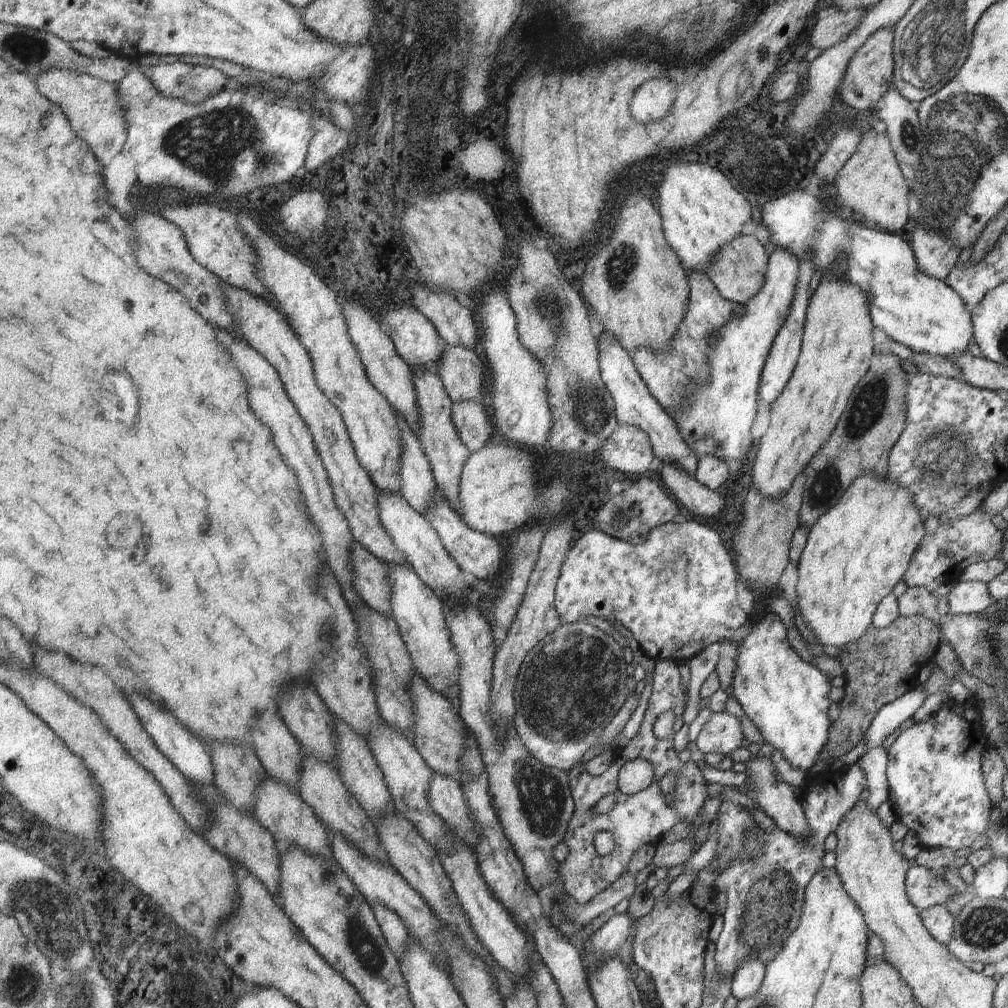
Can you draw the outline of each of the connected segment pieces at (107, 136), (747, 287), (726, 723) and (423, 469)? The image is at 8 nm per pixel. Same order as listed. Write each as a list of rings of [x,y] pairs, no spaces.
[[[51,69],[42,72],[37,78],[39,92],[49,96],[66,112],[73,130],[95,152],[95,156],[107,168],[120,155],[128,139],[128,128],[124,121],[124,109],[121,108],[117,83],[110,83],[91,75],[71,69]]]
[[[737,235],[731,243],[724,245],[712,257],[710,266],[704,271],[704,275],[715,285],[717,292],[725,300],[733,304],[744,305],[759,292],[764,283],[766,256],[763,245],[753,235]]]
[[[711,713],[703,724],[697,738],[694,740],[697,750],[702,753],[713,752],[729,756],[735,748],[741,746],[741,726],[733,718],[733,715],[722,713]]]
[[[395,411],[398,418],[403,442],[404,453],[401,465],[402,496],[422,515],[434,506],[436,494],[439,490],[435,473],[425,454],[420,438],[408,425],[408,422]]]

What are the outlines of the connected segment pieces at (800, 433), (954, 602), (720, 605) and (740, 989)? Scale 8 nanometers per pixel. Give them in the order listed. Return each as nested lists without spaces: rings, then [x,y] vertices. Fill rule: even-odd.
[[[834,260],[833,264],[828,268],[828,271],[822,272],[817,287],[808,298],[808,305],[805,311],[806,317],[801,333],[800,351],[796,363],[790,372],[789,380],[787,380],[785,386],[781,389],[777,398],[769,405],[769,424],[764,434],[760,437],[759,444],[757,444],[755,460],[753,460],[753,466],[749,474],[752,482],[751,487],[755,487],[764,497],[776,499],[789,488],[795,475],[803,470],[808,460],[812,457],[812,454],[821,446],[821,443],[830,436],[830,432],[834,429],[837,419],[843,412],[847,400],[849,400],[850,392],[857,384],[857,381],[868,371],[869,359],[873,352],[873,345],[871,343],[871,328],[873,328],[873,325],[868,313],[868,304],[866,303],[864,292],[857,285],[851,284],[847,279],[844,279],[842,269],[845,268],[846,264],[843,261]]]
[[[957,580],[945,598],[948,600],[949,610],[956,615],[977,615],[993,604],[986,583],[979,581]]]
[[[676,519],[654,529],[649,540],[642,545],[634,545],[627,541],[613,538],[605,534],[605,532],[599,532],[599,530],[591,530],[591,532],[582,535],[570,548],[564,560],[556,588],[556,609],[560,613],[563,625],[578,623],[585,616],[598,616],[607,621],[608,619],[614,620],[633,634],[633,637],[639,642],[642,655],[654,656],[656,660],[661,661],[663,659],[669,659],[678,663],[686,663],[695,653],[703,650],[705,646],[709,646],[711,643],[717,643],[717,640],[731,640],[733,632],[746,621],[746,614],[743,614],[739,610],[739,606],[735,602],[735,586],[737,586],[737,574],[735,574],[735,568],[733,568],[733,564],[731,564],[731,560],[727,556],[727,550],[721,546],[719,536],[711,528],[707,528],[703,524],[697,524],[693,520]]]
[[[743,958],[730,978],[730,994],[737,1000],[753,996],[761,986],[764,964],[757,959]]]

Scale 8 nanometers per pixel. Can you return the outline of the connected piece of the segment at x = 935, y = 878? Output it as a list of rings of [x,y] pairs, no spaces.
[[[923,865],[910,866],[904,880],[904,889],[909,902],[916,909],[943,905],[945,900],[954,897],[954,890],[943,880],[938,872]]]

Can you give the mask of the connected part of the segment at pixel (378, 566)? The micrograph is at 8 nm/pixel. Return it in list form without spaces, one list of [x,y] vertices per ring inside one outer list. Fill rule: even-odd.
[[[354,540],[352,565],[356,589],[365,604],[386,617],[395,619],[392,605],[392,570],[388,563],[379,560]]]

